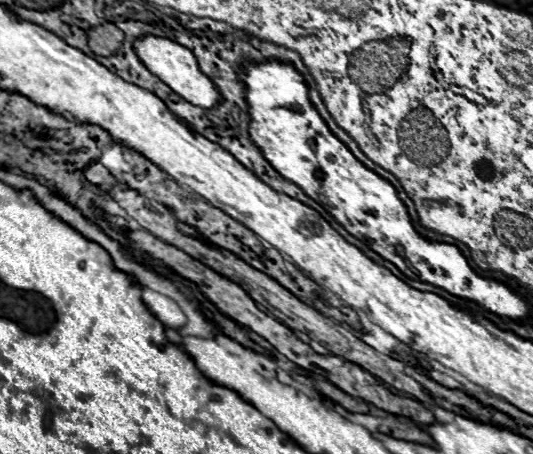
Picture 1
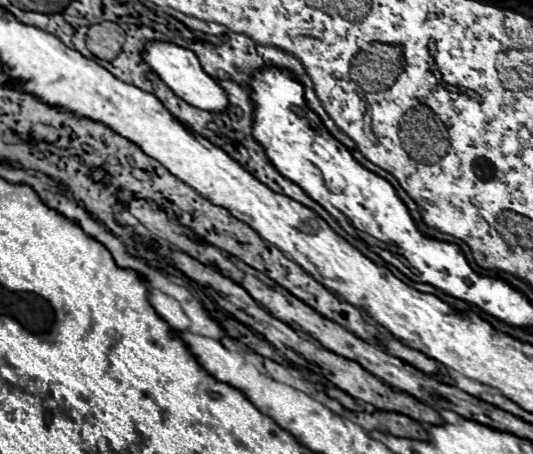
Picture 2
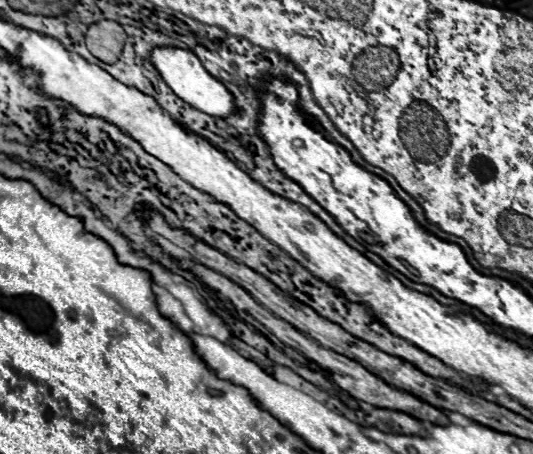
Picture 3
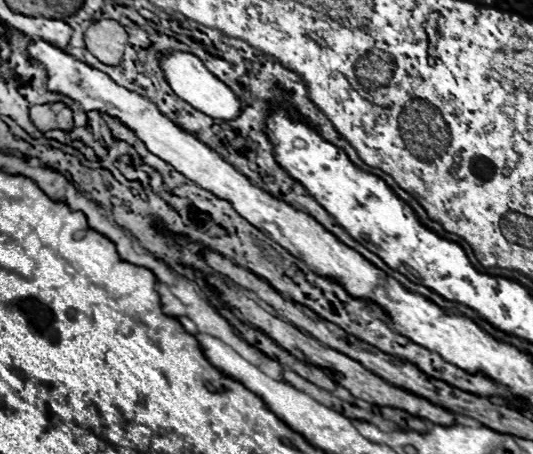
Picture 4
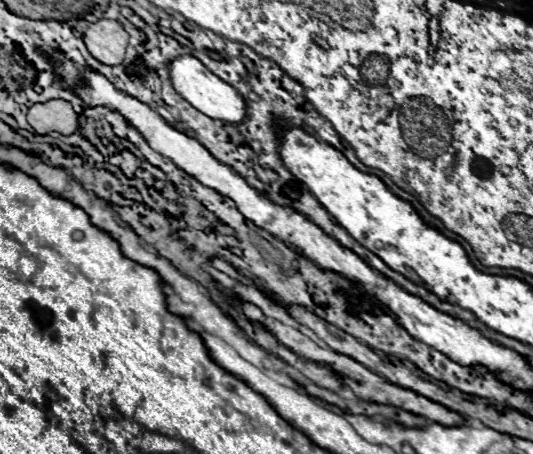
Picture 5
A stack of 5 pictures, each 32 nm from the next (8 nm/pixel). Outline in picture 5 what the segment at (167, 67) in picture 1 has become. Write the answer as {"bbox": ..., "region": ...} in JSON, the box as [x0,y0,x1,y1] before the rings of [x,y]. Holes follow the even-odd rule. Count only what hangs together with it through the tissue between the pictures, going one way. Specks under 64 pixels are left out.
{"bbox":[170,56,246,122],"region":[[[182,56],[170,64],[170,76],[174,88],[182,94],[184,100],[188,100],[194,108],[204,112],[210,118],[224,120],[224,122],[242,122],[246,118],[246,102],[244,98],[224,80],[220,80],[216,74],[212,74],[198,58],[194,56]]]}

